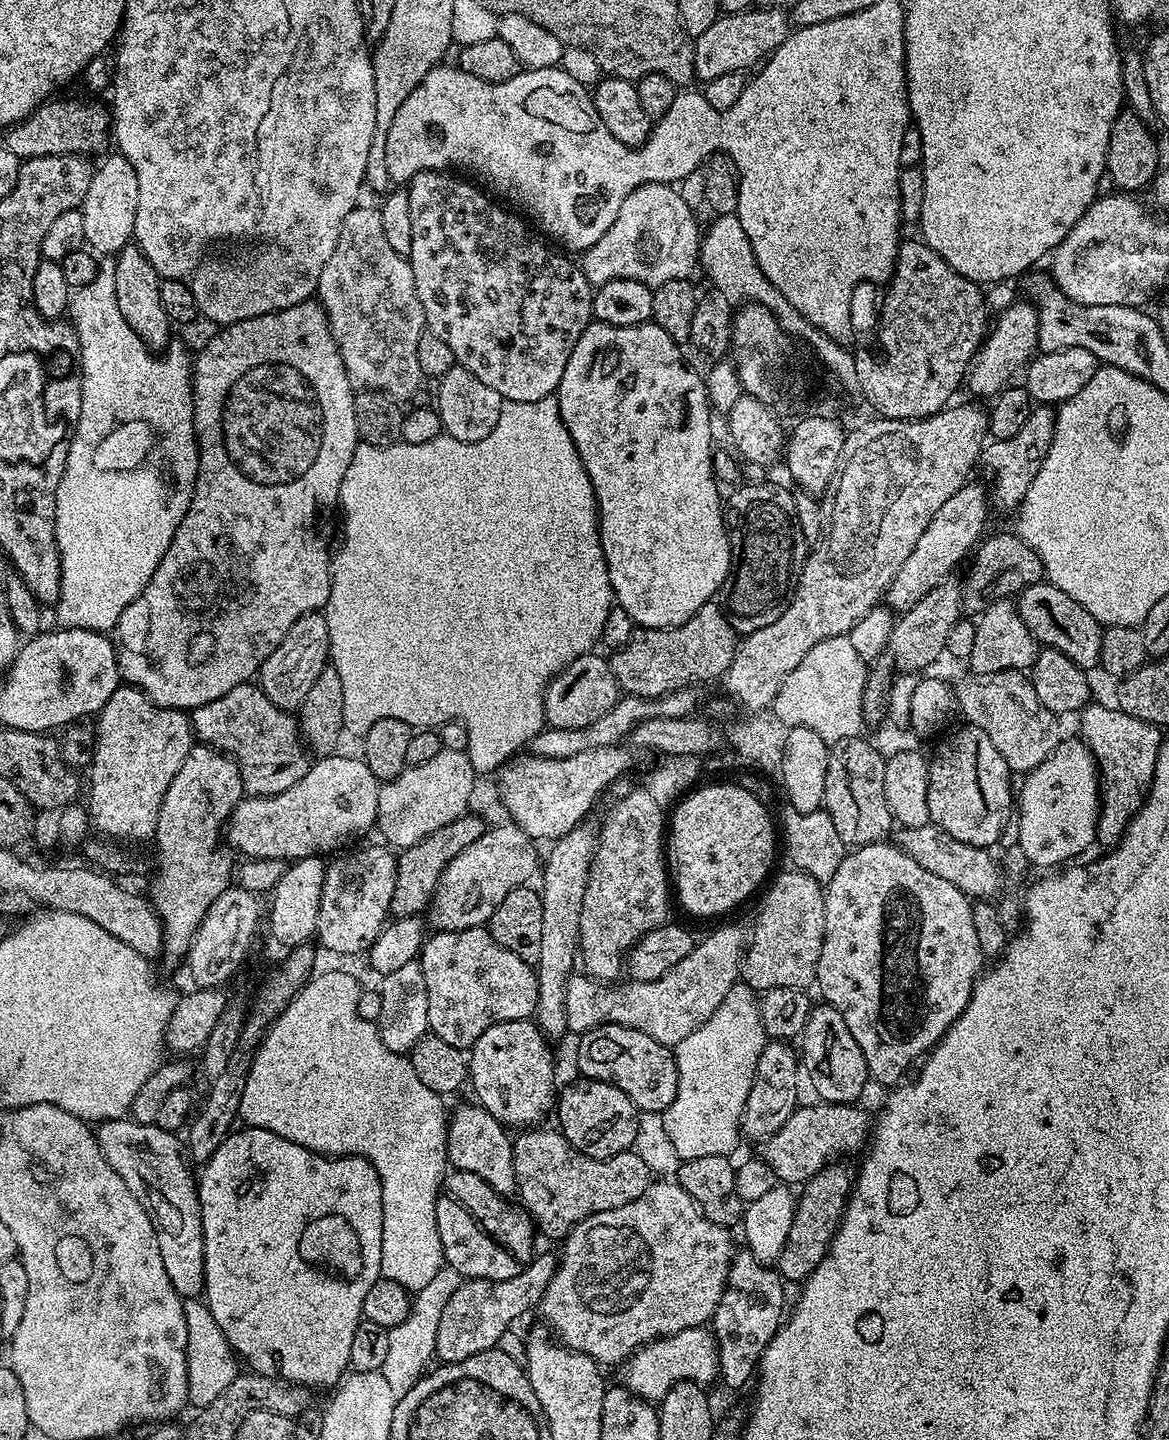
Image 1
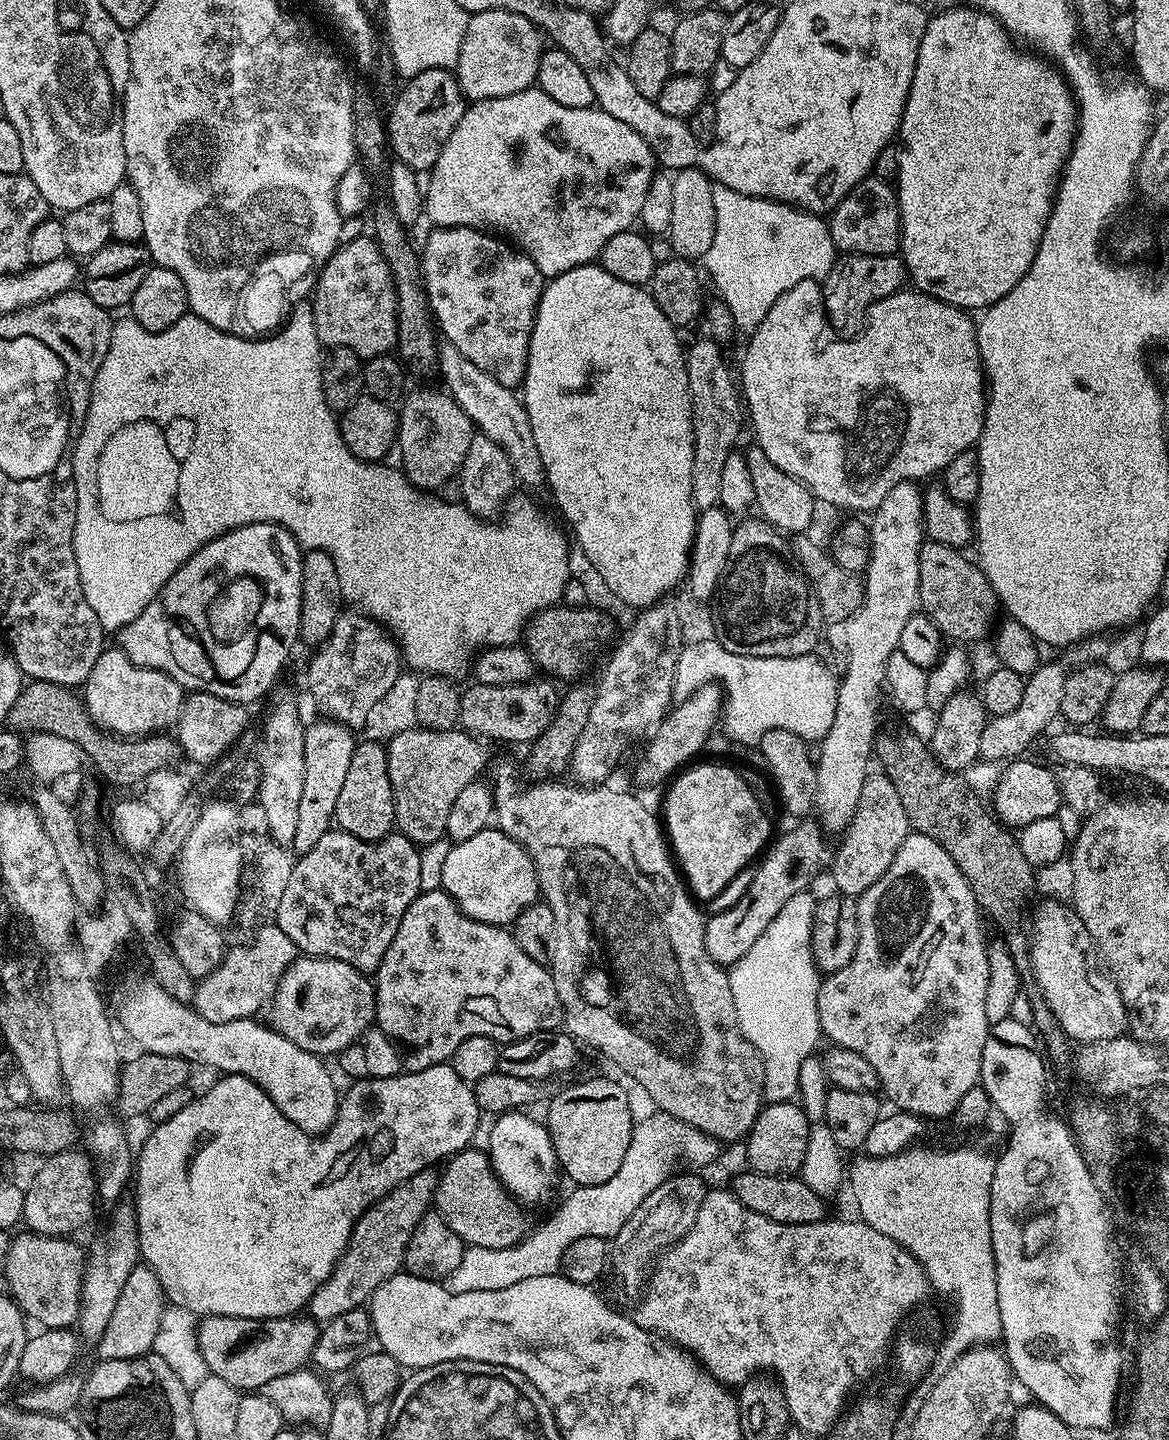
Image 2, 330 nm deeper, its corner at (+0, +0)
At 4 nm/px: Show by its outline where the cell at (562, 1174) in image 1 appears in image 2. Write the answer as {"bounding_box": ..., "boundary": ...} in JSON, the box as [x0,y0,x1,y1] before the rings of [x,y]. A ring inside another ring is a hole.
{"bounding_box":[434,1146,526,1250],"boundary":[[[476,1146],[449,1156],[439,1169],[434,1208],[448,1223],[450,1230],[454,1230],[454,1234],[458,1234],[458,1238],[462,1238],[468,1246],[502,1250],[519,1243],[526,1235],[521,1205],[508,1195],[493,1172],[487,1151],[480,1149],[479,1152]]]}

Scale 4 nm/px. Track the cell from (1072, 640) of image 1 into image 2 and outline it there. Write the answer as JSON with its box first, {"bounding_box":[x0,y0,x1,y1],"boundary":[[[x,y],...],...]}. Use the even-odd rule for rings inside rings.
{"bounding_box":[918,540,998,642],"boundary":[[[928,540],[921,546],[918,558],[919,611],[928,616],[934,626],[938,626],[941,636],[952,642],[980,640],[984,635],[987,637],[993,631],[997,619],[996,608],[998,612],[996,592],[990,586],[986,574],[979,563],[972,561],[971,564],[964,555],[959,548]]]}

